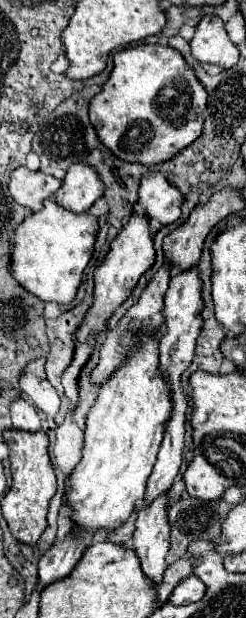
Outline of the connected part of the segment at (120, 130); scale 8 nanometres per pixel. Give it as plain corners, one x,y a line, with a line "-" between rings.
136,45
136,47
128,47
124,51
118,51
114,55
114,69
108,77
108,81
104,83
102,91
98,95
92,97
90,101
90,123
96,127
96,133
100,137
100,141
120,159
130,161
130,163
144,163
144,165
154,165
154,163
162,163
166,159
170,159
172,155
176,155
180,149
188,147
192,141
196,141
204,129
204,111
206,111
206,101
208,101
208,93
204,89
204,85
200,83
200,79
194,75
192,67
184,61
184,57
180,55
180,51
176,51
174,47
164,47
164,45

